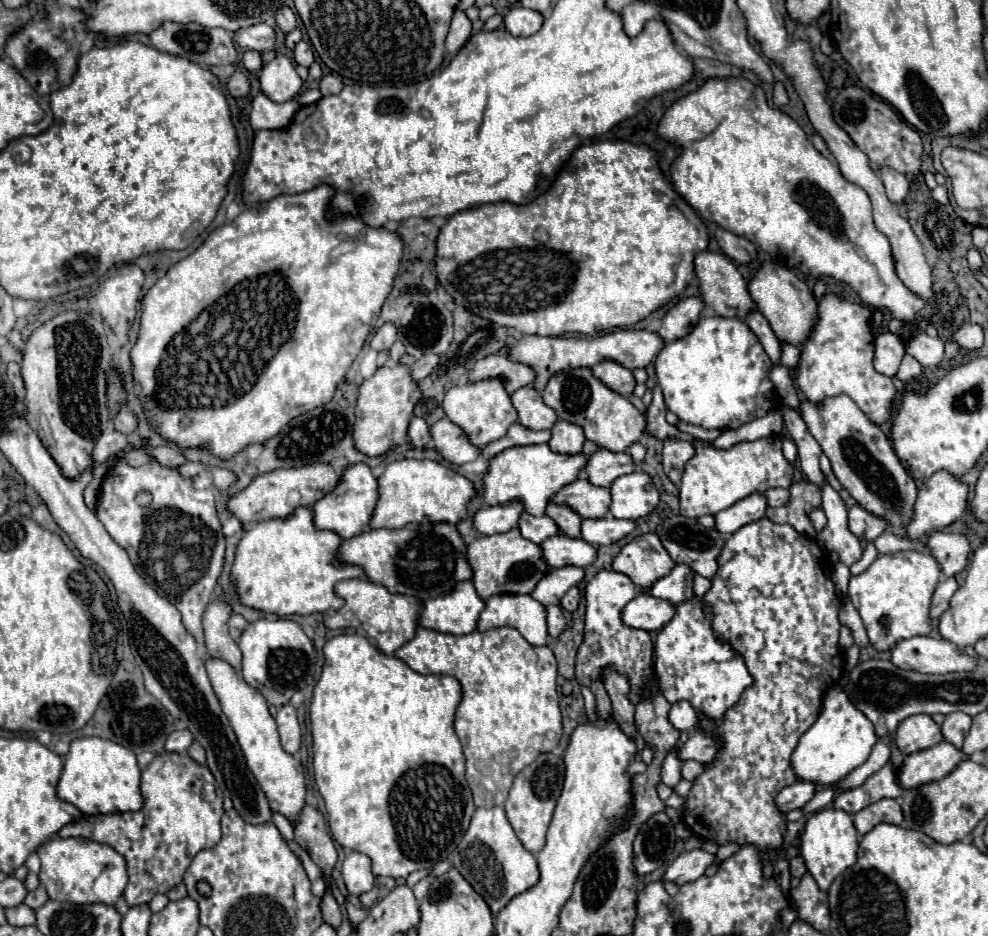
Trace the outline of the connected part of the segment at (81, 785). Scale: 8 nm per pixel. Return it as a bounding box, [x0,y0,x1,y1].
[60,738,144,814]

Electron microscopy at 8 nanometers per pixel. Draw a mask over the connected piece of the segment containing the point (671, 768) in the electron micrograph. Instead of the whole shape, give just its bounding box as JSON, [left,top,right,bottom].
[662,754,684,788]

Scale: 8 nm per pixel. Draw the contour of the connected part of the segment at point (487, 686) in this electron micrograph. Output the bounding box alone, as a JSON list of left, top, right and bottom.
[396,626,562,808]

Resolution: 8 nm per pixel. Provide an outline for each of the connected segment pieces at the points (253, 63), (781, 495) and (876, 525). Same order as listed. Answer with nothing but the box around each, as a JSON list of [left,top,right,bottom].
[[242,50,262,76],[764,488,788,506],[848,504,886,540]]

